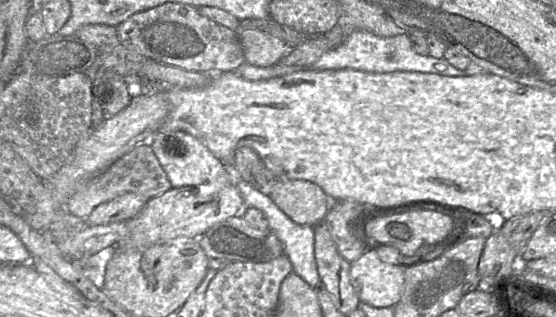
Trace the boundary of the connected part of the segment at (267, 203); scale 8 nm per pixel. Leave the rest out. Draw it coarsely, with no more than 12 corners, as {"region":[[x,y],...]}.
{"region":[[237,180],[248,208],[267,217],[293,273],[320,282],[314,227],[292,221],[251,183]]}

